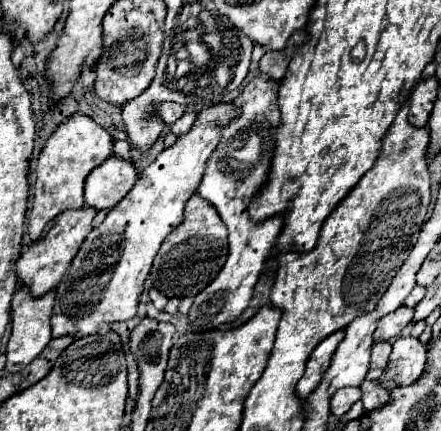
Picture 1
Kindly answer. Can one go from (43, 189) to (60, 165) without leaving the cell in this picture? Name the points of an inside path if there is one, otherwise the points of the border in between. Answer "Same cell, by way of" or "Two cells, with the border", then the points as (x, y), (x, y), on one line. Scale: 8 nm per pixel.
Same cell, by way of (55, 178)

